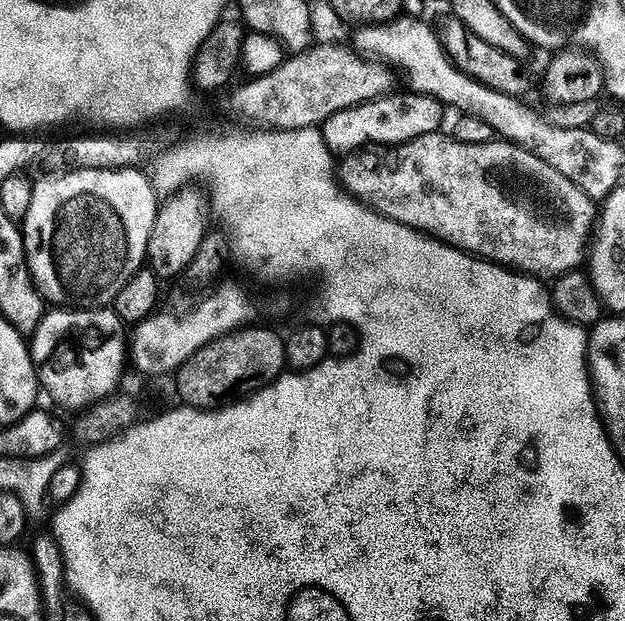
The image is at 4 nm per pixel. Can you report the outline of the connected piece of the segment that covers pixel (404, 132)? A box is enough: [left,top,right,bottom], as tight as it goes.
[322,94,445,154]

